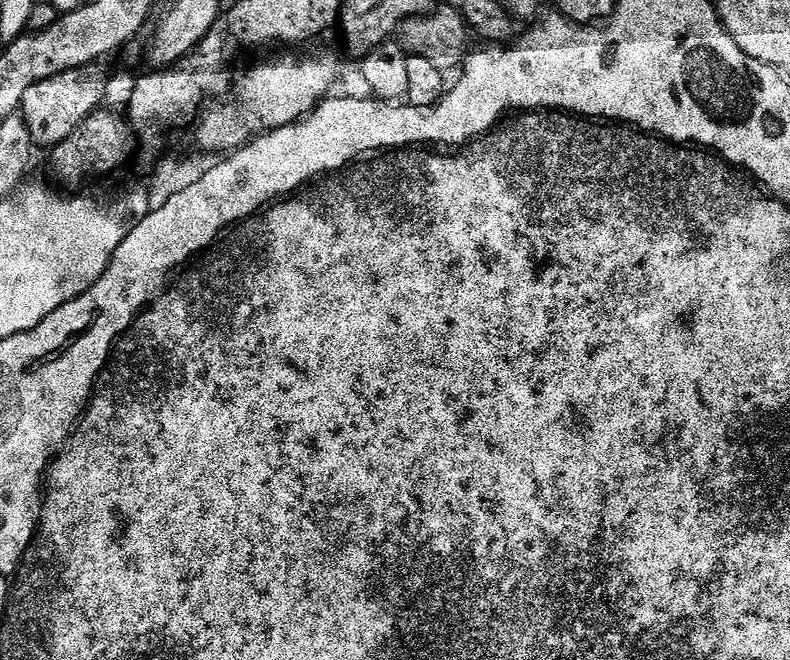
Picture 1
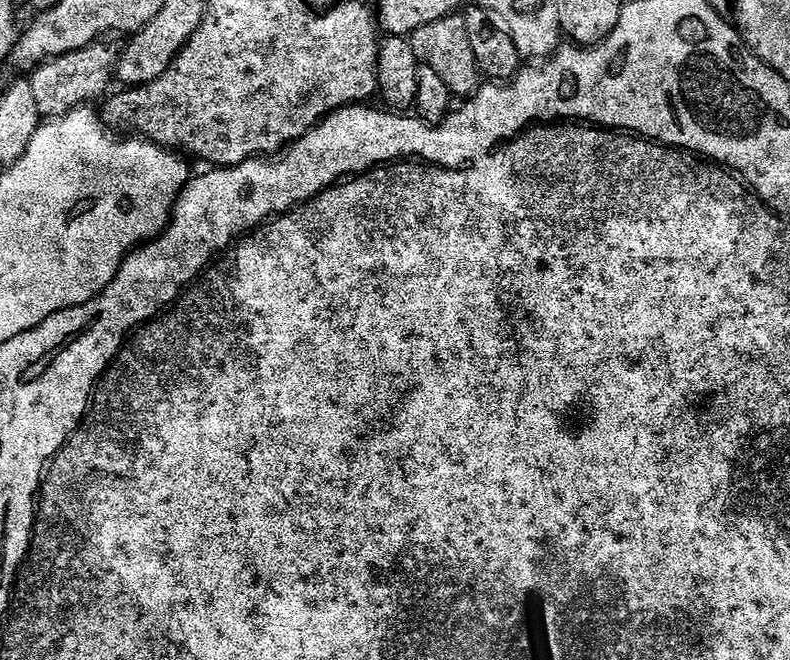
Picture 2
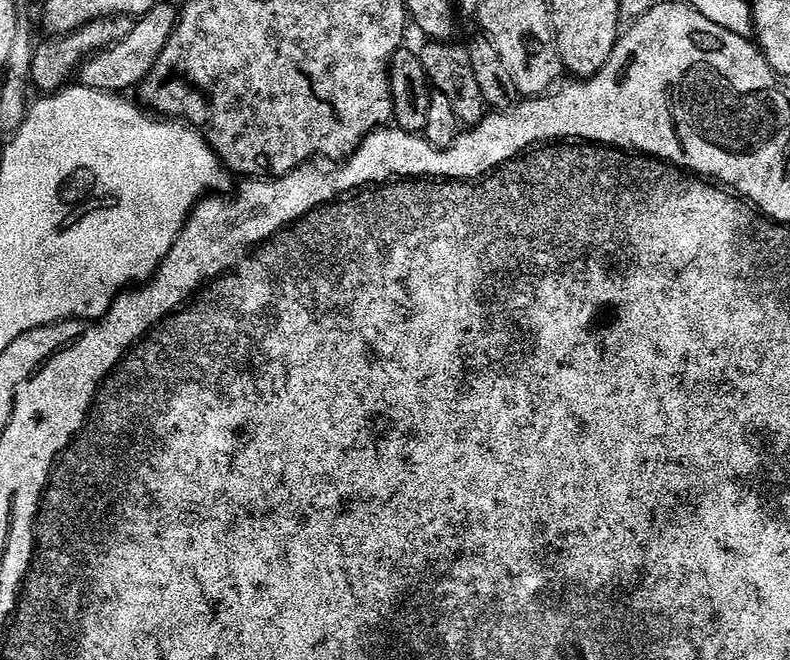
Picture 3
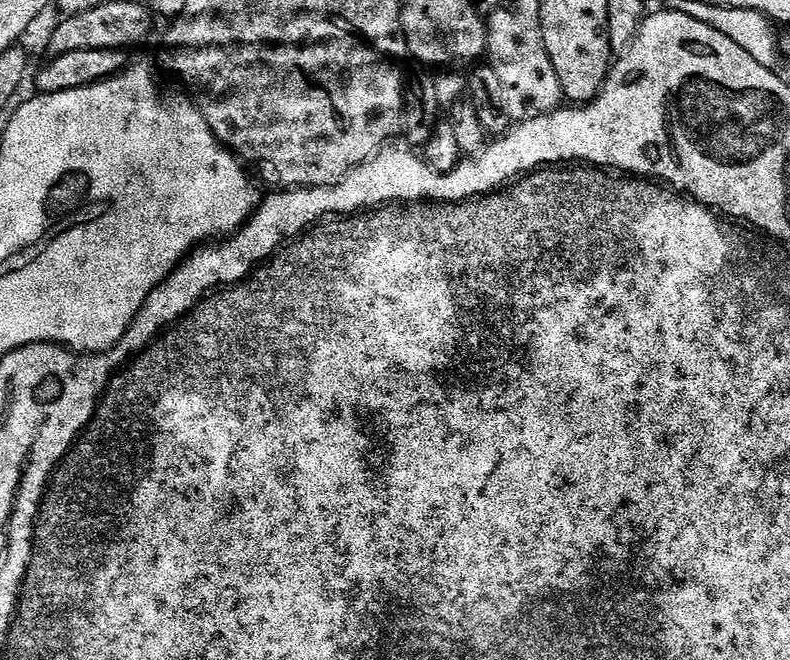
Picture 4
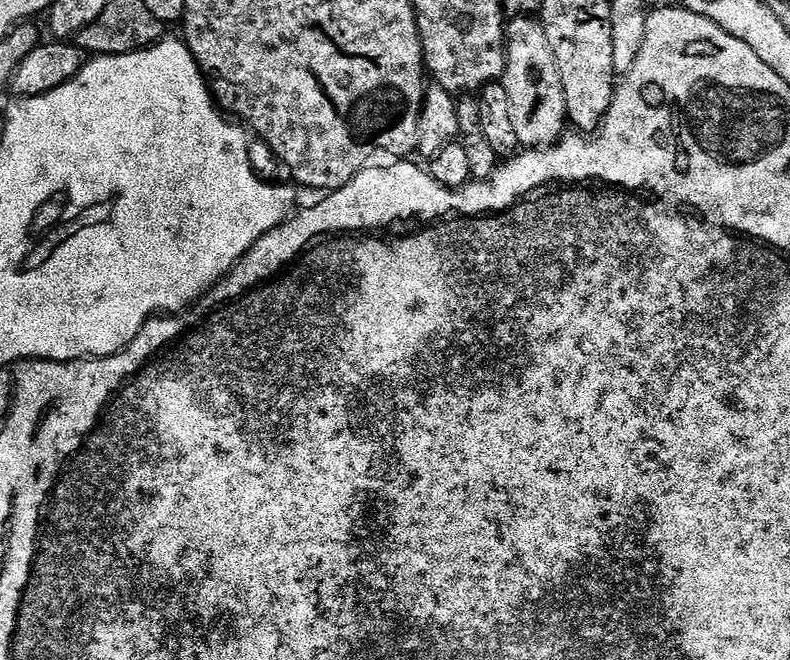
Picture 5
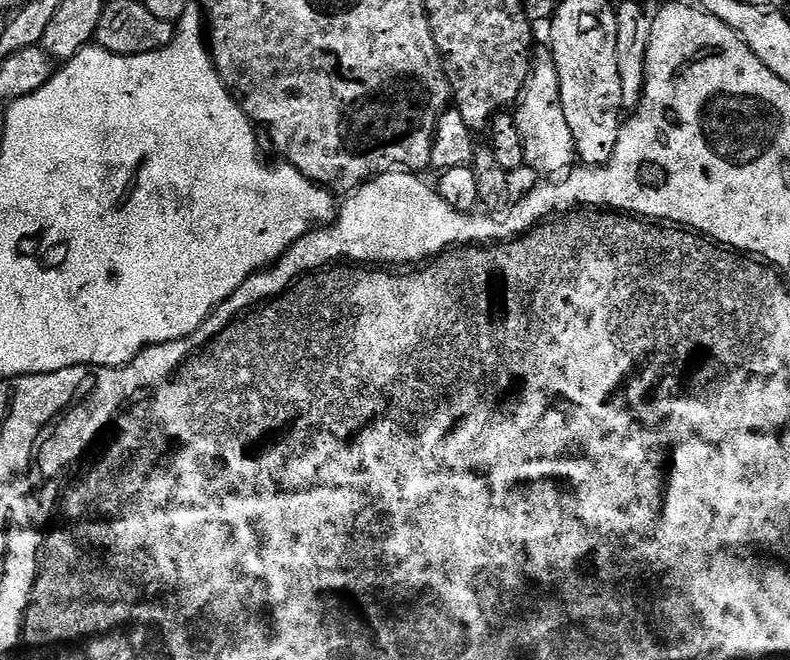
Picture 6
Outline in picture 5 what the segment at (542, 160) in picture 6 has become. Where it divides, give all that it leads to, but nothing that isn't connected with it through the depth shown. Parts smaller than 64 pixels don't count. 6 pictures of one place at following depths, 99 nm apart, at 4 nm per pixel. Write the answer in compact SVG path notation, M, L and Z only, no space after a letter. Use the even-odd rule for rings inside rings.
M517 16L506 24L508 57L502 83L506 90L507 119L518 134L518 144L528 150L549 147L565 135L568 107L562 90L562 78L558 74L558 62L550 50L546 30L539 19Z

